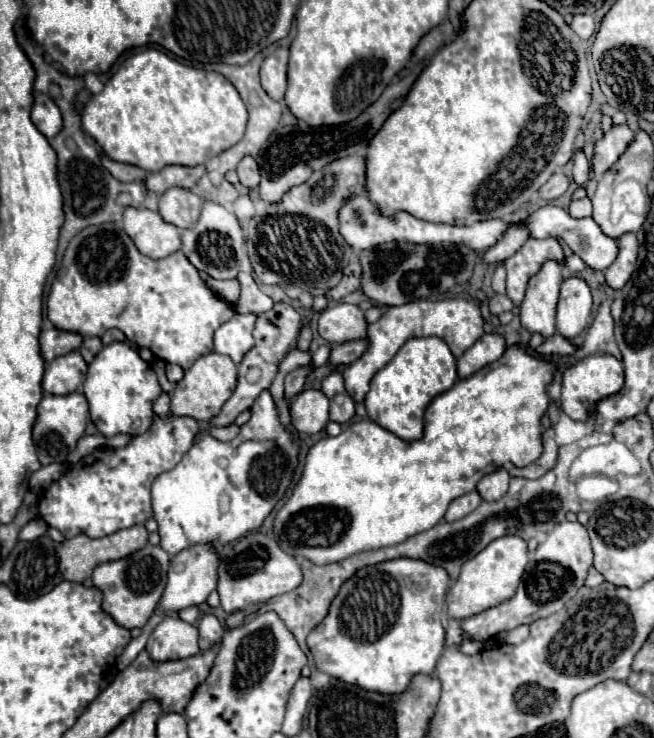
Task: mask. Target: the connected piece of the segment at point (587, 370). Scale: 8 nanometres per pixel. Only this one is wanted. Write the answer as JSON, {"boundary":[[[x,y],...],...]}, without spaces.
{"boundary":[[[599,354],[599,356],[587,356],[579,360],[577,364],[569,366],[563,372],[563,388],[561,388],[561,408],[563,412],[573,420],[589,420],[591,408],[601,398],[607,398],[623,388],[623,364],[611,354]]]}

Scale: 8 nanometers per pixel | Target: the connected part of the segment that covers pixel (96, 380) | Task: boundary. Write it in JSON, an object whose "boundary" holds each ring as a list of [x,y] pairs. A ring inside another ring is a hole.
{"boundary":[[[111,342],[109,346],[103,346],[103,350],[89,364],[83,384],[83,394],[89,400],[91,420],[107,438],[115,434],[143,434],[153,422],[153,402],[161,392],[163,390],[153,368],[127,342]],[[137,418],[141,420],[139,426],[135,426]]]}

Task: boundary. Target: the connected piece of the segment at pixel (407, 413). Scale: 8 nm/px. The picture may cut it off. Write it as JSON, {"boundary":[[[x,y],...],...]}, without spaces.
{"boundary":[[[437,336],[411,338],[401,346],[397,356],[373,376],[371,390],[365,396],[365,408],[373,422],[393,432],[397,438],[405,442],[419,440],[423,436],[423,412],[427,404],[455,382],[457,368],[449,346]]]}

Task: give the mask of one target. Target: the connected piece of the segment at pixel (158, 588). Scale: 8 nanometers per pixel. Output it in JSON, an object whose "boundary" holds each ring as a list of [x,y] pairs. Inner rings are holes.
{"boundary":[[[147,544],[145,548],[129,554],[127,558],[99,564],[93,572],[93,584],[103,594],[103,612],[107,612],[119,626],[133,630],[143,628],[157,608],[157,602],[167,582],[169,554],[161,546]]]}

